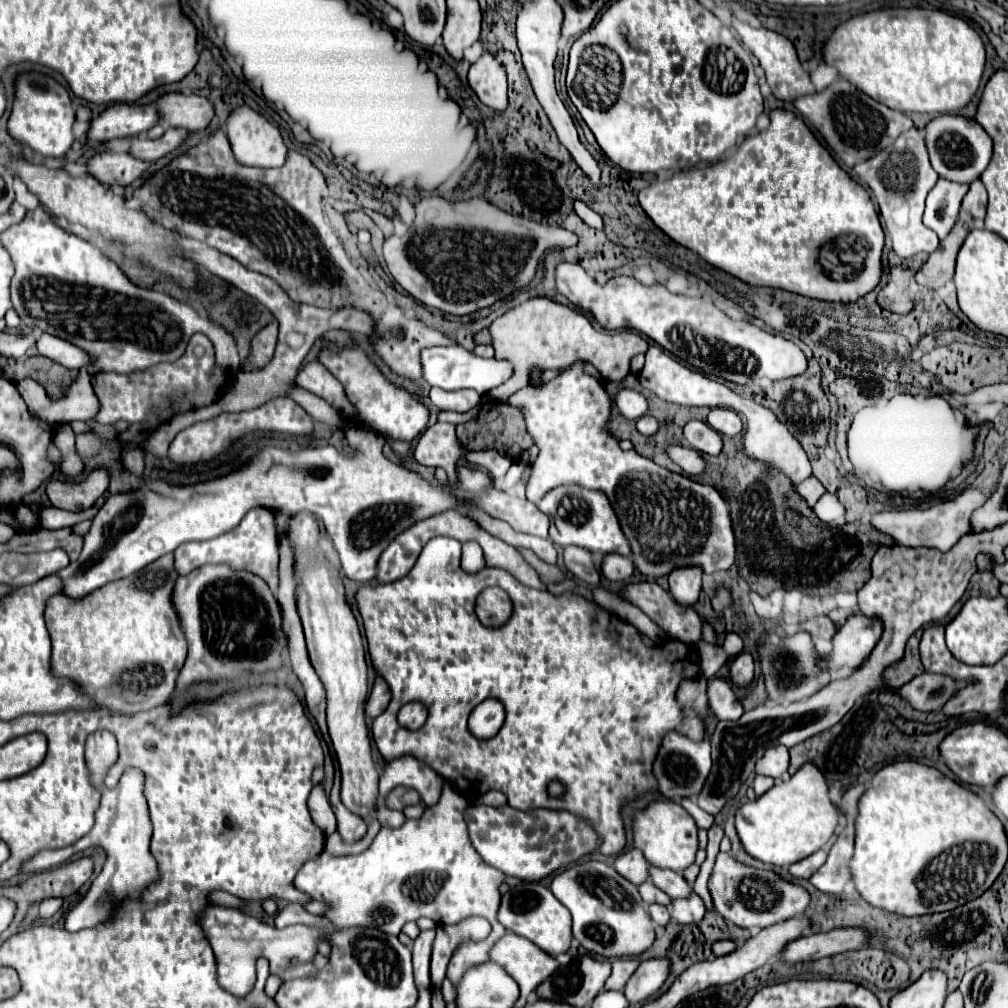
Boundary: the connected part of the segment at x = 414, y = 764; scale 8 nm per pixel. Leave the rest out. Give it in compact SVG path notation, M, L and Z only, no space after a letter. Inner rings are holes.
M409 755L387 763L385 773L379 779L379 805L377 805L377 819L383 827L387 827L387 817L389 817L387 813L389 809L383 805L383 799L389 793L389 789L397 785L413 787L419 793L423 804L431 807L441 797L443 779L433 769L429 769L427 765L419 763L415 757L409 757Z

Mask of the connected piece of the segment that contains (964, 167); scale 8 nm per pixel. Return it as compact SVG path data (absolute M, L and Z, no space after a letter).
M939 115L925 125L925 145L929 151L929 159L933 169L949 181L955 183L971 183L981 177L985 167L991 161L993 143L987 131L969 117L963 115Z

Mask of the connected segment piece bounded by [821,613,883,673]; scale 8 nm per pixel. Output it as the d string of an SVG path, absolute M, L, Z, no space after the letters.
M851 615L843 627L839 627L833 637L833 651L823 659L831 673L839 671L843 665L847 669L857 669L881 639L881 619L869 619L867 615Z

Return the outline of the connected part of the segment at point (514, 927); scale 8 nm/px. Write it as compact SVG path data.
M521 883L513 887L513 893L505 893L501 899L501 909L499 909L499 921L513 933L527 937L533 941L537 947L541 947L549 955L559 955L565 953L571 945L571 915L569 910L553 899L553 893L539 885L539 883Z

